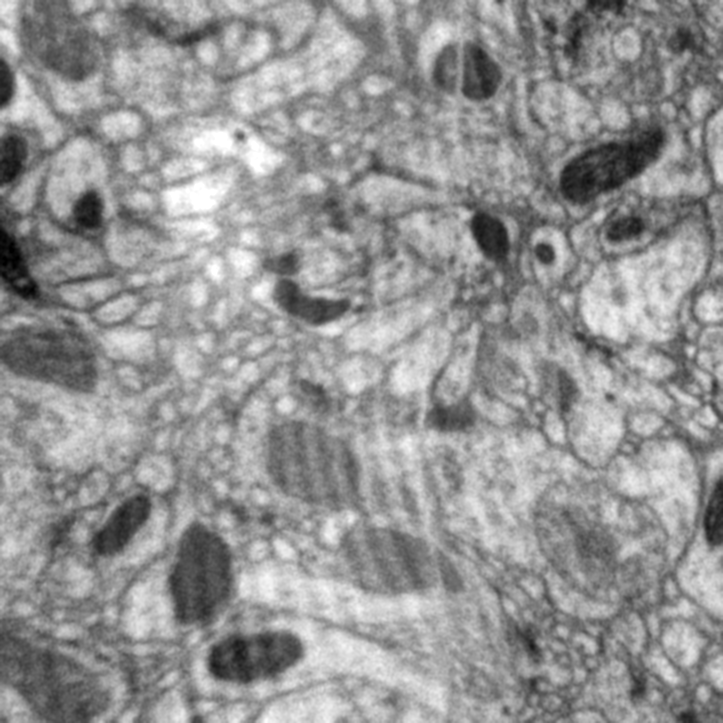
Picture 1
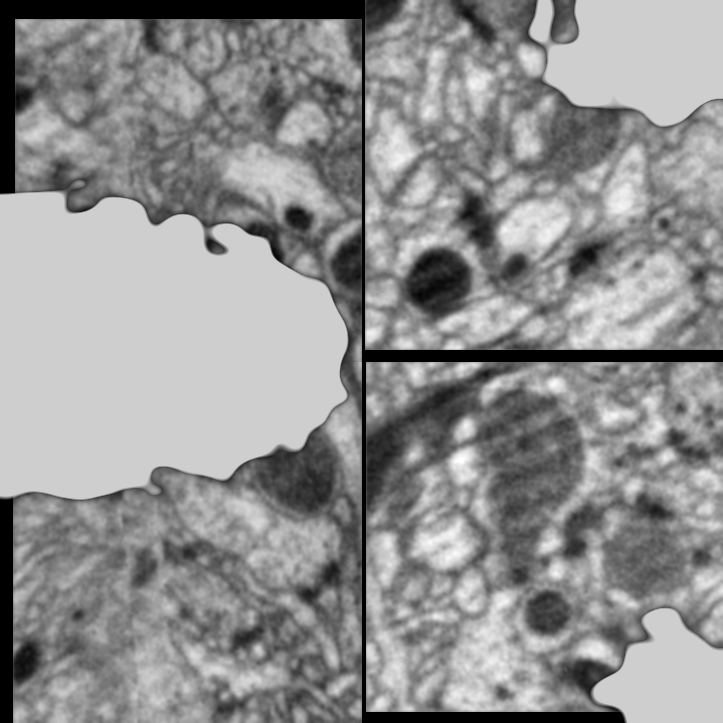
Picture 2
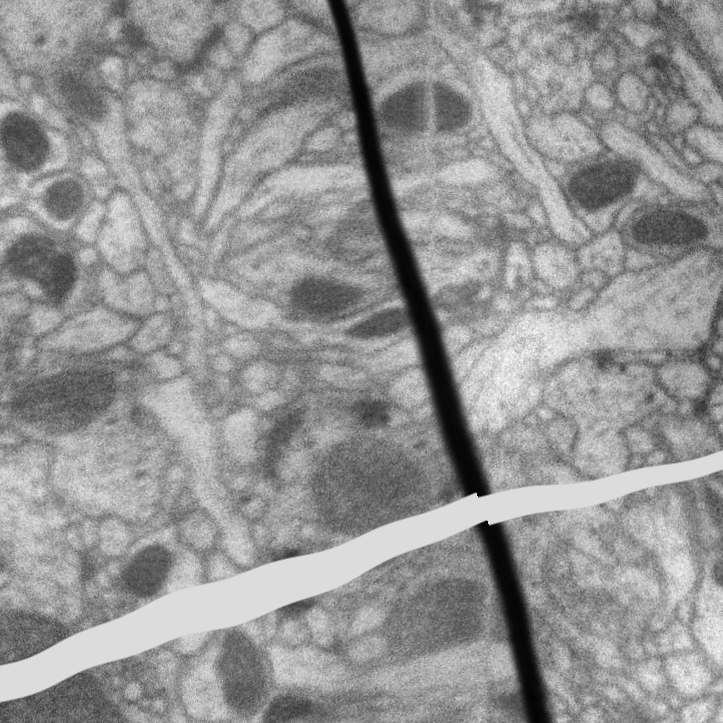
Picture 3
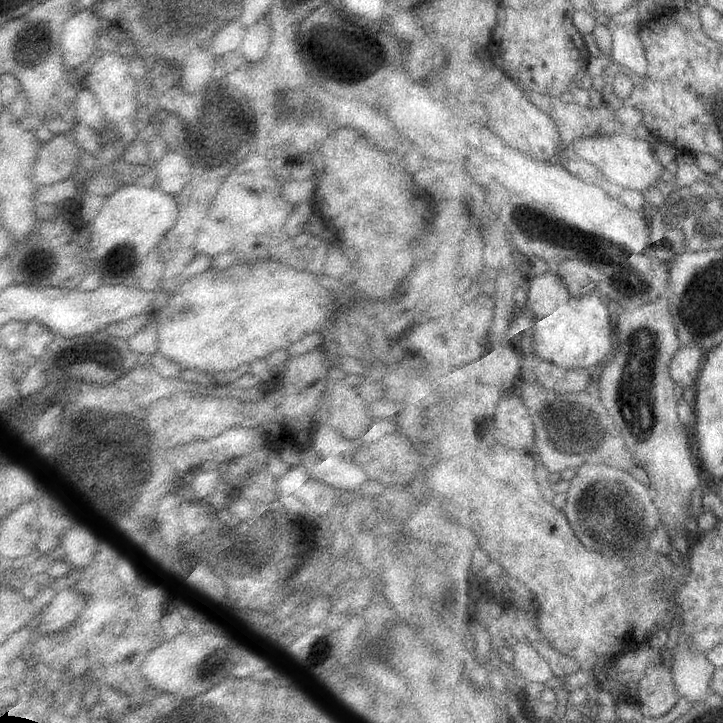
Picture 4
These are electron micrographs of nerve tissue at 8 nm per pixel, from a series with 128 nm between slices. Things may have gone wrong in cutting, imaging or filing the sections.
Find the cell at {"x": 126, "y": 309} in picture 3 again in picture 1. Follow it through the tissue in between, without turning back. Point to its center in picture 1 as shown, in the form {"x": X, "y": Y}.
{"x": 82, "y": 258}

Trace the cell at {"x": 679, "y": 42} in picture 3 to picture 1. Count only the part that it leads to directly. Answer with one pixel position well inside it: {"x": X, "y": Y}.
{"x": 722, "y": 126}

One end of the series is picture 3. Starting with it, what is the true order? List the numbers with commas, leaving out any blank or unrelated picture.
3, 1, 4, 2

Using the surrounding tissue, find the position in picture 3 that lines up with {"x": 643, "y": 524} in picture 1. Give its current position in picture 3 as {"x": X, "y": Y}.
{"x": 654, "y": 563}

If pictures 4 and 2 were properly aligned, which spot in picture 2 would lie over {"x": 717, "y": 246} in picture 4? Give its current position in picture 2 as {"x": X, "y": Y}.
{"x": 357, "y": 214}

